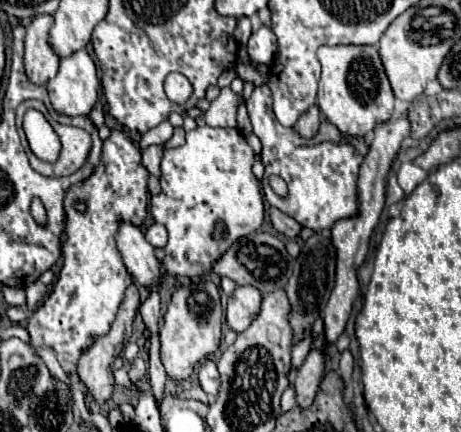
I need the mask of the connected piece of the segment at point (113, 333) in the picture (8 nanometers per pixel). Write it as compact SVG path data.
M130 284L126 288L126 296L120 304L120 310L118 310L118 316L110 328L110 332L102 338L96 338L94 340L94 346L90 346L90 350L86 350L78 362L78 376L80 380L86 384L88 392L92 394L92 398L98 402L98 404L106 404L110 398L112 398L112 392L114 392L114 374L112 374L112 368L114 368L114 360L120 356L120 352L124 350L126 342L130 340L130 334L132 334L132 322L138 314L138 308L140 308L140 294L138 294L138 286L136 284Z

